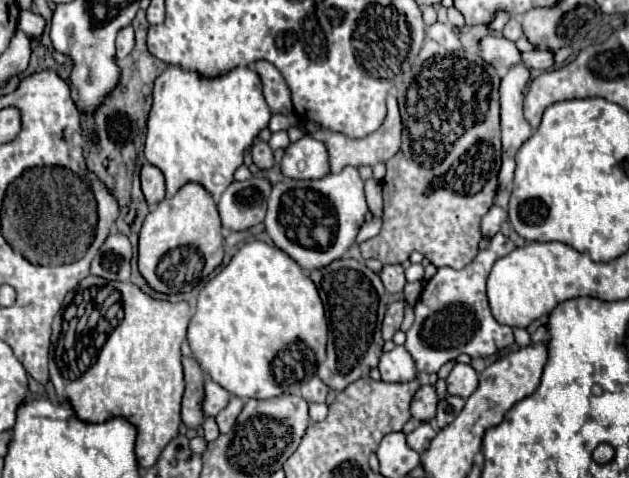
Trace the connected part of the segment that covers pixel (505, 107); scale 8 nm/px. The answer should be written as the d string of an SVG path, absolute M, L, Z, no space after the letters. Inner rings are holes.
M514 65L500 85L500 105L502 105L502 167L498 173L498 187L502 191L514 177L514 155L522 143L532 135L530 125L522 115L522 89L528 85L530 73L524 65Z

